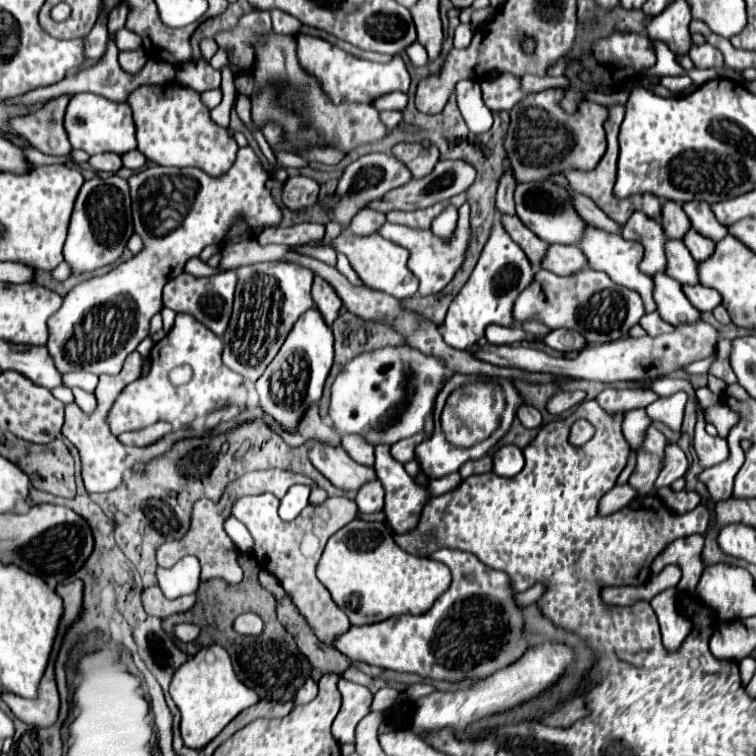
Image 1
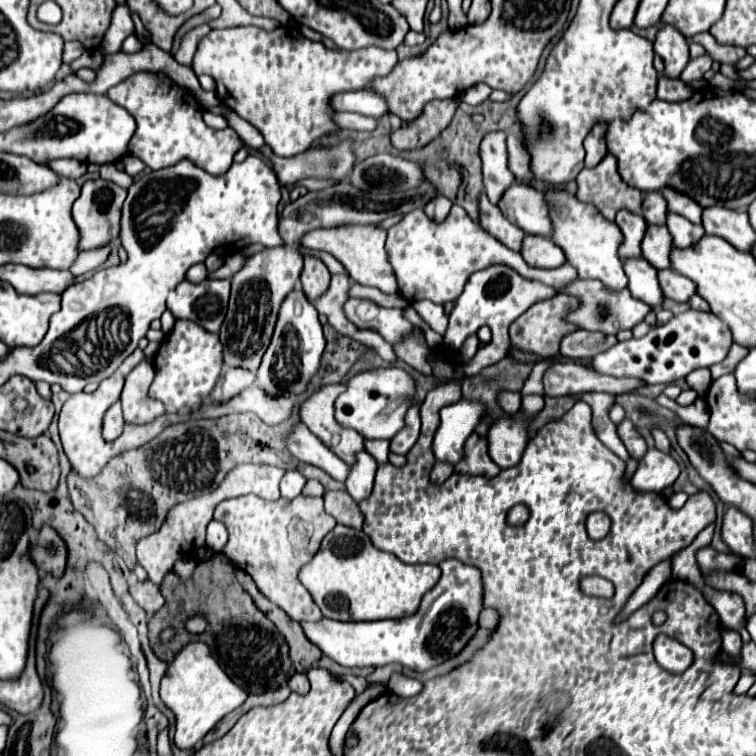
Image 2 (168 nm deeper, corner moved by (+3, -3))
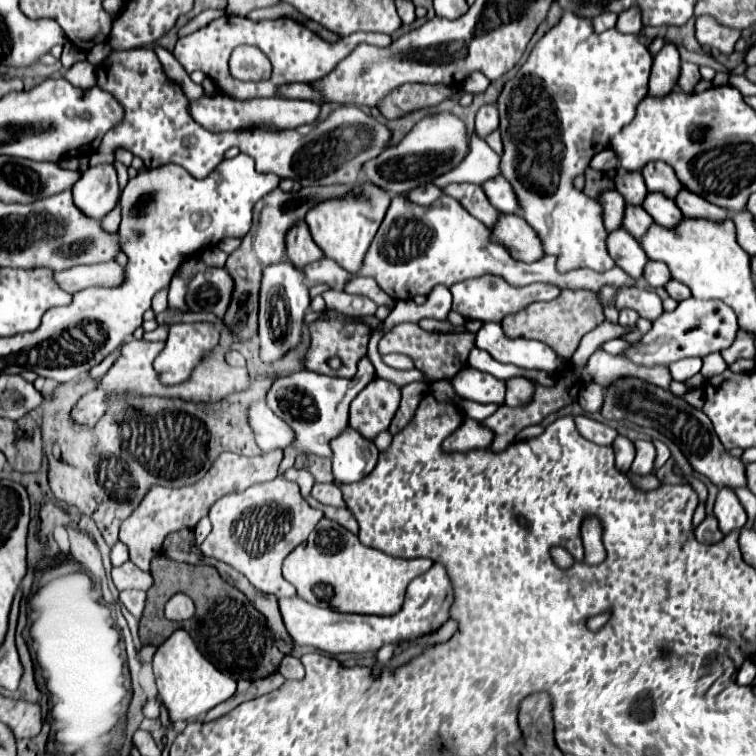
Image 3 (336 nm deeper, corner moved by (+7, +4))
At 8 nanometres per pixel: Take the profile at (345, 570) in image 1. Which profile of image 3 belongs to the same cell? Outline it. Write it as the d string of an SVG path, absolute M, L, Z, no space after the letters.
M321 519L307 541L297 545L283 561L283 577L297 589L297 595L317 607L329 607L341 613L395 615L405 599L407 585L429 571L429 559L397 559L377 549L365 547L357 535L331 519Z

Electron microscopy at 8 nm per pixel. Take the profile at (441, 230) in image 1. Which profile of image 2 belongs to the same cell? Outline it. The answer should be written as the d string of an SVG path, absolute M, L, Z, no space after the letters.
M435 196L435 200L431 200L431 202L425 206L425 214L427 214L431 220L435 220L435 222L443 222L443 220L449 216L451 206L453 206L453 202L447 200L445 196Z

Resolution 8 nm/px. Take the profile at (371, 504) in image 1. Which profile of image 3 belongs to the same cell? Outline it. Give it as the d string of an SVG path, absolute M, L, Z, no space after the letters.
M347 427L347 433L341 433L341 437L335 437L335 441L331 441L331 451L333 475L341 483L353 483L369 475L377 465L379 455L375 443L367 441L351 427Z

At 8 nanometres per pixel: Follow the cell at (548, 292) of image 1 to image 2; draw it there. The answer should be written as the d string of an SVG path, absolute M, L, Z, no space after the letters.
M577 278L575 282L563 286L563 290L557 290L557 292L563 292L567 296L575 296L579 300L579 308L575 308L573 312L569 312L565 316L565 320L569 324L579 326L583 330L603 332L603 334L617 334L619 330L631 330L651 310L651 306L647 306L641 300L633 298L627 288L615 292L615 290L609 290L607 286L603 286L599 280L583 280L583 278Z

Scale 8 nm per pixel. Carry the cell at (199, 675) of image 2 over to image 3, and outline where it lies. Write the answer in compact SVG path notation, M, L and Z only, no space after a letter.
M175 631L153 655L153 673L159 699L167 707L171 721L197 721L215 705L227 701L235 693L235 681L215 669L195 647L193 639L183 631Z

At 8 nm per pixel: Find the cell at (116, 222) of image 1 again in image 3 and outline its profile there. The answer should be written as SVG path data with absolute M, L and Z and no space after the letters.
M115 165L89 167L73 187L73 201L87 217L101 221L119 201Z

